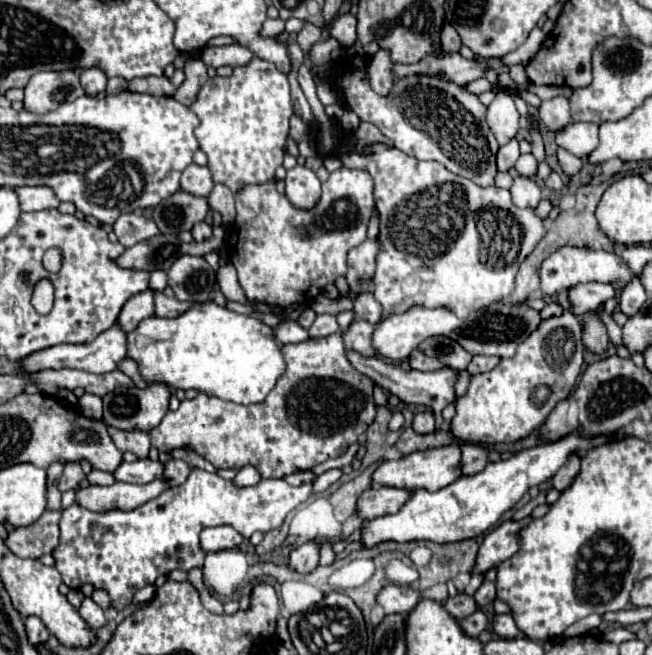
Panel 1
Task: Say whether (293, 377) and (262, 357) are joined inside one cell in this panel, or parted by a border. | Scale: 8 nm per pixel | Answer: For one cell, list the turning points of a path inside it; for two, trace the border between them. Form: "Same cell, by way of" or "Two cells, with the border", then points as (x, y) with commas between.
Two cells, with the border (268, 394), (286, 369), (286, 361), (279, 345)

